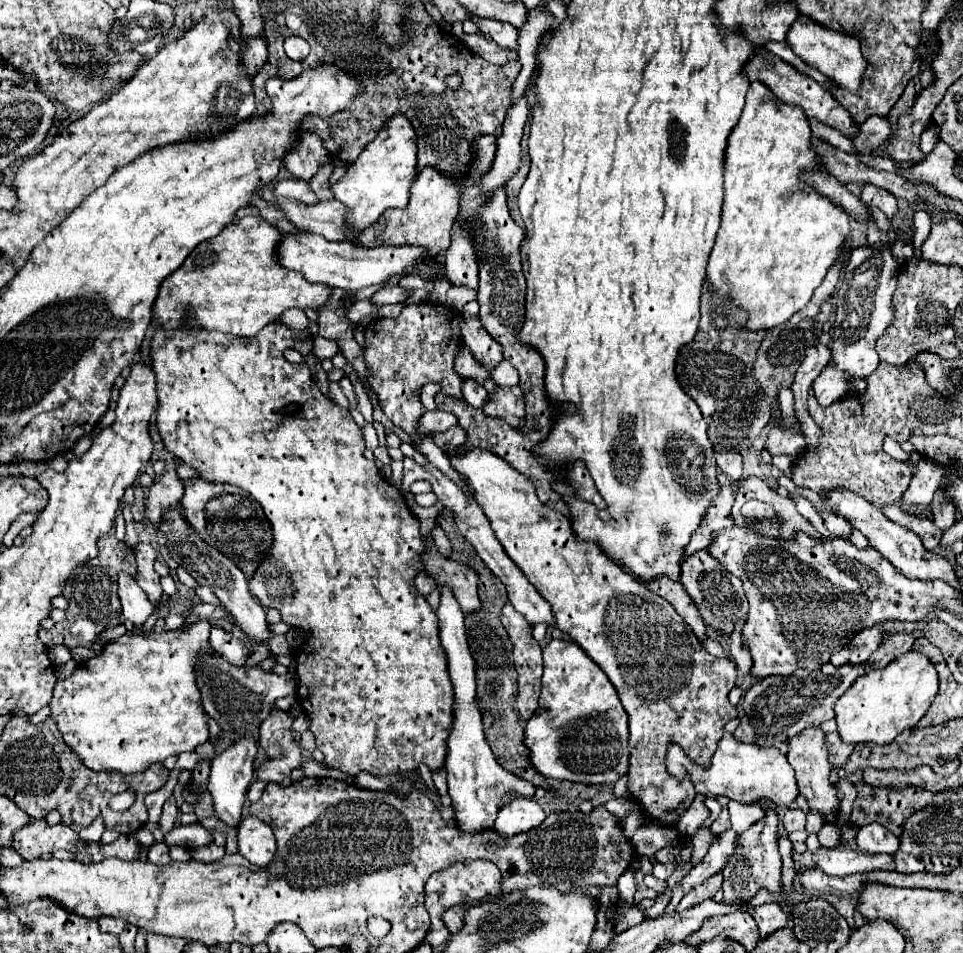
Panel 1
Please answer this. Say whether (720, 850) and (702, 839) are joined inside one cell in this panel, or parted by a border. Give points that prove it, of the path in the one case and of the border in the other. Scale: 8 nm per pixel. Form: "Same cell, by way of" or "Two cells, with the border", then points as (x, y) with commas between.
Two cells, with the border (692, 869), (704, 860), (710, 850), (710, 846), (714, 843), (715, 837)

